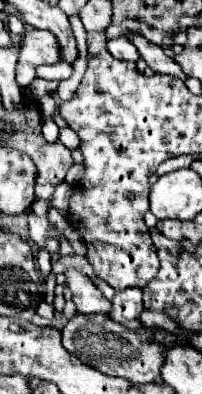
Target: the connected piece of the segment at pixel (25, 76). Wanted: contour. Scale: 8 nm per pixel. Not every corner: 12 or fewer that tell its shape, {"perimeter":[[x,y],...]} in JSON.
{"perimeter":[[30,29],[20,41],[16,81],[28,87],[38,65],[58,63],[50,31]]}

